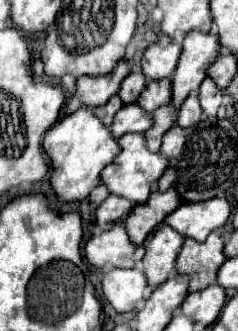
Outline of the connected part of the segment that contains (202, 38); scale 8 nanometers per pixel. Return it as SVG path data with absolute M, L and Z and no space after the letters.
M192 30L184 38L182 58L172 76L172 104L180 106L190 92L196 92L206 78L214 58L220 54L220 40L214 32Z

